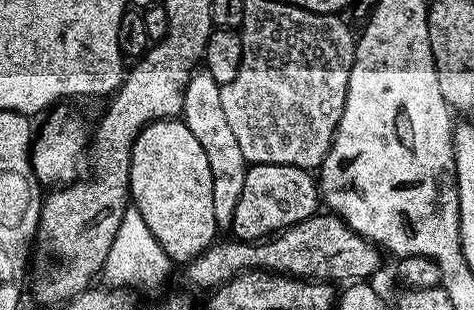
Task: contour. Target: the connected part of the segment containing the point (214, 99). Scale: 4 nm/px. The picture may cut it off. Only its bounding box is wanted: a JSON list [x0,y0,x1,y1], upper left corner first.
[187,73,247,229]

